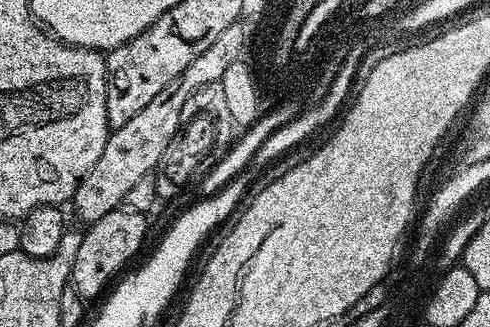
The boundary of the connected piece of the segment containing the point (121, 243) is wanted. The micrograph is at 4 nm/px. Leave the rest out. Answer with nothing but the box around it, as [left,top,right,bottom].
[70,209,147,301]

